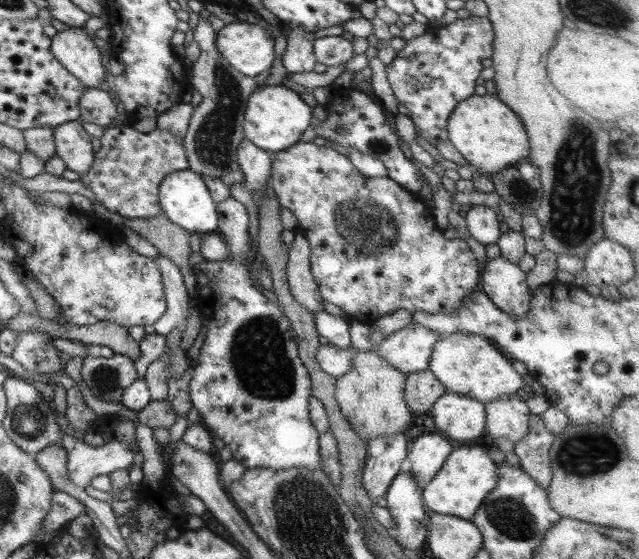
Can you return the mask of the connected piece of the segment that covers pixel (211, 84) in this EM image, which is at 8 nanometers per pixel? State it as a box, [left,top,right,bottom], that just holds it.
[184,18,259,189]

